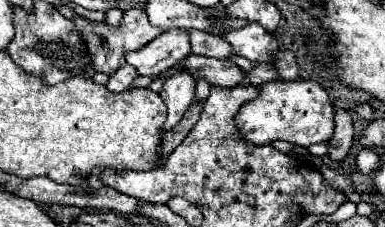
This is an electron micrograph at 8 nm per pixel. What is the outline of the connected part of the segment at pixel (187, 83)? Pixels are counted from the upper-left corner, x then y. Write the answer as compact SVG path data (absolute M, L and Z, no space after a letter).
M177 70L175 74L171 74L167 78L167 82L163 84L163 90L159 92L159 96L167 104L165 130L169 130L183 118L185 110L193 102L193 98L195 98L195 78L189 76L187 70L185 72Z

